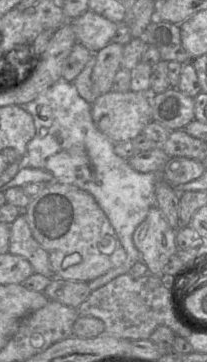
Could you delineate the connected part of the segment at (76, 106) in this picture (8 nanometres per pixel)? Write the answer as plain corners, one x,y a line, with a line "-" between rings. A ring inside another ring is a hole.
60,80
34,100
19,106
33,117
35,124
35,136
27,145
24,166
46,170
53,175
55,182
90,193
126,251
126,260
120,267
88,282
90,290
128,274
134,264
141,261
140,252
133,243
133,233
145,220
150,208
155,206
155,184
159,173
137,172
128,160
115,154
115,143
95,126
91,104
79,95
72,82

